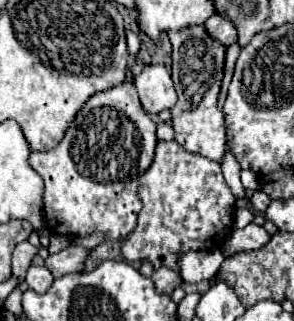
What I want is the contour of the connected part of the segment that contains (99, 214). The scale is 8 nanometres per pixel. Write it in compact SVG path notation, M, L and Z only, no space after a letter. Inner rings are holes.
M125 82L117 88L111 88L111 90L105 90L105 92L99 92L95 96L91 96L87 100L87 104L81 108L81 112L75 116L73 124L69 126L65 138L53 148L53 150L45 150L45 152L31 152L29 156L29 164L35 168L35 172L45 180L45 216L47 216L47 226L53 234L63 234L63 236L89 236L93 232L103 232L106 237L106 242L117 240L123 240L127 234L133 232L135 224L137 224L137 214L141 210L141 200L137 196L137 182L139 182L139 176L151 166L151 160L153 160L153 154L155 154L155 144L157 144L157 136L155 136L155 122L153 118L143 110L139 98L137 98L137 90L133 86L133 82Z

